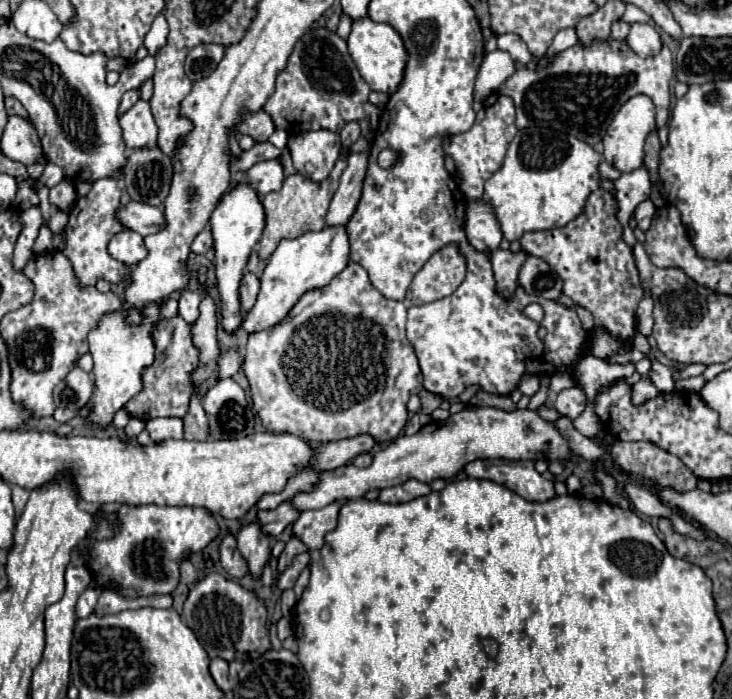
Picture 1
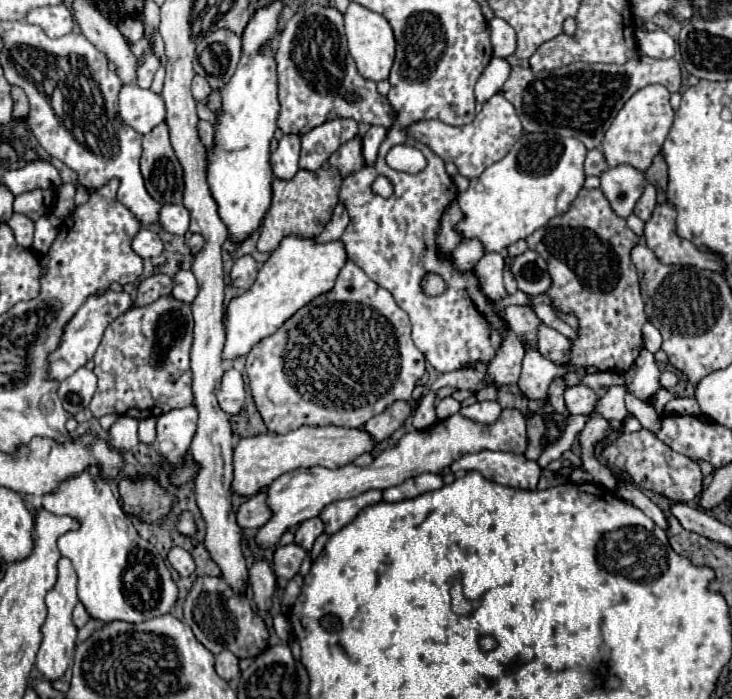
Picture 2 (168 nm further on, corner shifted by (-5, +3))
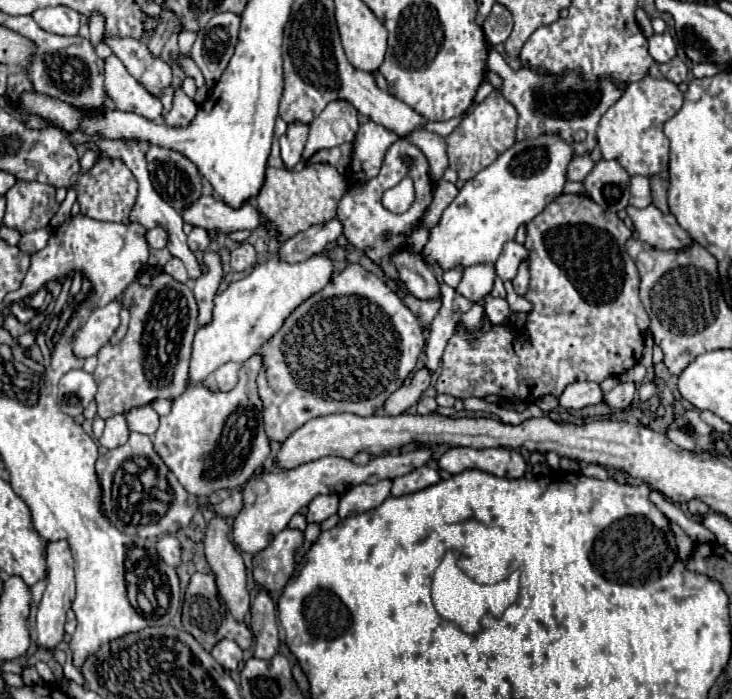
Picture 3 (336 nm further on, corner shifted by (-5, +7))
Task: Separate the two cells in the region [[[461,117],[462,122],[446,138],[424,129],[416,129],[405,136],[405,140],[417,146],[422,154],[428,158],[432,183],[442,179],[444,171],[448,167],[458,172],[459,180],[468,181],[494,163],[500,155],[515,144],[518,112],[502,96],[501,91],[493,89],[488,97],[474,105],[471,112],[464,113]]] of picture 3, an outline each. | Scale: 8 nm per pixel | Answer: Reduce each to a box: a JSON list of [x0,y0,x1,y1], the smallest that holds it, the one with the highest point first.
[[445,89,518,181],[405,129,449,183]]

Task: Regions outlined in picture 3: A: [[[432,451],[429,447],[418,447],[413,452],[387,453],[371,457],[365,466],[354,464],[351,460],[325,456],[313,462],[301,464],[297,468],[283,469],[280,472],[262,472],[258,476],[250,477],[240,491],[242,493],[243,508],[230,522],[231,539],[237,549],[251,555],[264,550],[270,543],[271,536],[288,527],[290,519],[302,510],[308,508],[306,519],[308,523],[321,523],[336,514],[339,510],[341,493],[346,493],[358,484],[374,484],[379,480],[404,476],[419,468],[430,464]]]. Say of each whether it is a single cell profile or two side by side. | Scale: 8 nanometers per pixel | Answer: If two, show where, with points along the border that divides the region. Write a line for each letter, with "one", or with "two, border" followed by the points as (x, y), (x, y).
A: two, border (339, 494), (337, 492), (320, 493), (307, 507)

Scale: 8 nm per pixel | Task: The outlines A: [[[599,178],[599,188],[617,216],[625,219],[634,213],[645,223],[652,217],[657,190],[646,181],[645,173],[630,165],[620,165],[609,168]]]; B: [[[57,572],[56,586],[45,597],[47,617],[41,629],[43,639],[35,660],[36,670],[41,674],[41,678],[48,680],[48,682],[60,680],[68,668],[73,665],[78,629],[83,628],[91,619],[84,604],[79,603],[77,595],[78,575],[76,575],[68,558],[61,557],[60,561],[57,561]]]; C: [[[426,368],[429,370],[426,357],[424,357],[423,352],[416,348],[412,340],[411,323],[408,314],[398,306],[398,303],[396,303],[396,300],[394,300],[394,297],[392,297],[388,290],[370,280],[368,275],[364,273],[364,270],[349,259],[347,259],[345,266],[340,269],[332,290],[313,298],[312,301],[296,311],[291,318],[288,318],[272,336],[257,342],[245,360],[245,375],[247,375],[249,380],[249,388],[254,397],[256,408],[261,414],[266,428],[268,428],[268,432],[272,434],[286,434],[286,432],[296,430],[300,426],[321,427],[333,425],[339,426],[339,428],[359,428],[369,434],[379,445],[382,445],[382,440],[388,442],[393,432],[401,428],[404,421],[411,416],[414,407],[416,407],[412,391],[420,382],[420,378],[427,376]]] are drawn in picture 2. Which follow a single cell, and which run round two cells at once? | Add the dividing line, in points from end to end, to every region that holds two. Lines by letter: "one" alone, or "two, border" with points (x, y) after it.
A: two, border (648, 183), (635, 202), (633, 212)
B: two, border (78, 602), (72, 611), (73, 623), (78, 628)
C: two, border (413, 402), (410, 400), (394, 401), (381, 412), (368, 419), (361, 426), (361, 429)

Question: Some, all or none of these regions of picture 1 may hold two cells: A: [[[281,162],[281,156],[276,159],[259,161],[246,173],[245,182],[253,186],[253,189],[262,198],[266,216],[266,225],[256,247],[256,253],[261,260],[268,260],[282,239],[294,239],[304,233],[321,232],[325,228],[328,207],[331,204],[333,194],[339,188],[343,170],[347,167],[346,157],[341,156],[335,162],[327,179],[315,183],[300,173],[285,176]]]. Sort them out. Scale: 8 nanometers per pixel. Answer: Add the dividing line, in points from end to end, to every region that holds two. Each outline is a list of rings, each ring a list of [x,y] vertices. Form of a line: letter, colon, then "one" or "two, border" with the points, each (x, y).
A: two, border (285, 176), (282, 185), (278, 189), (267, 192), (261, 197)

